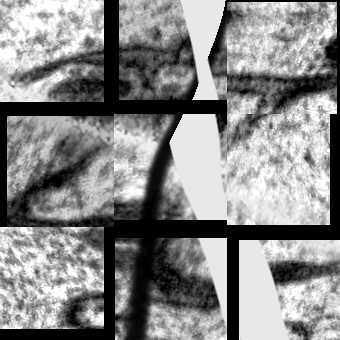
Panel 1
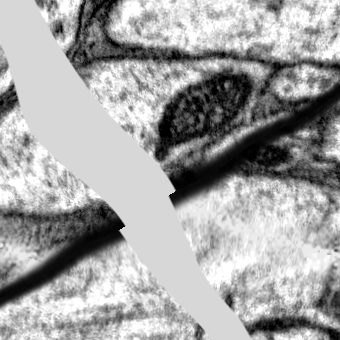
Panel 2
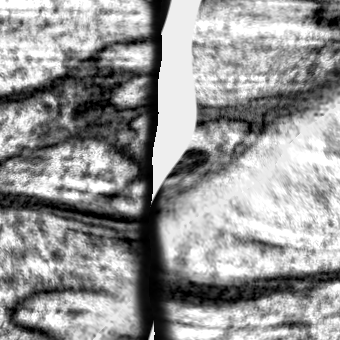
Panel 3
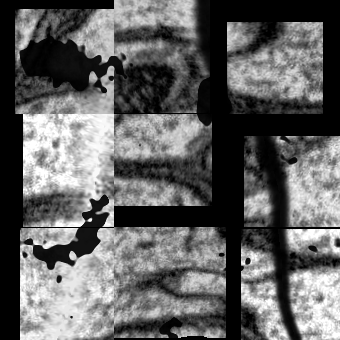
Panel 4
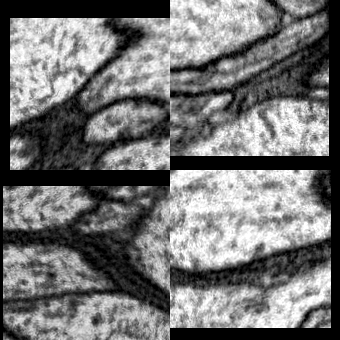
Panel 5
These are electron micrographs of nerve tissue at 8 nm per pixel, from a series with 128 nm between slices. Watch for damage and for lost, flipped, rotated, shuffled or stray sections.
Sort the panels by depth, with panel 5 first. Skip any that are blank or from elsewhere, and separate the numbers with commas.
5, 3, 1, 4, 2

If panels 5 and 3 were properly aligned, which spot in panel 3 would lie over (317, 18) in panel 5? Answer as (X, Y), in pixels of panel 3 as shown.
(331, 42)

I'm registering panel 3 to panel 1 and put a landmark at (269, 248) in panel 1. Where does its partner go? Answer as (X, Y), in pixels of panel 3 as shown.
(259, 245)

